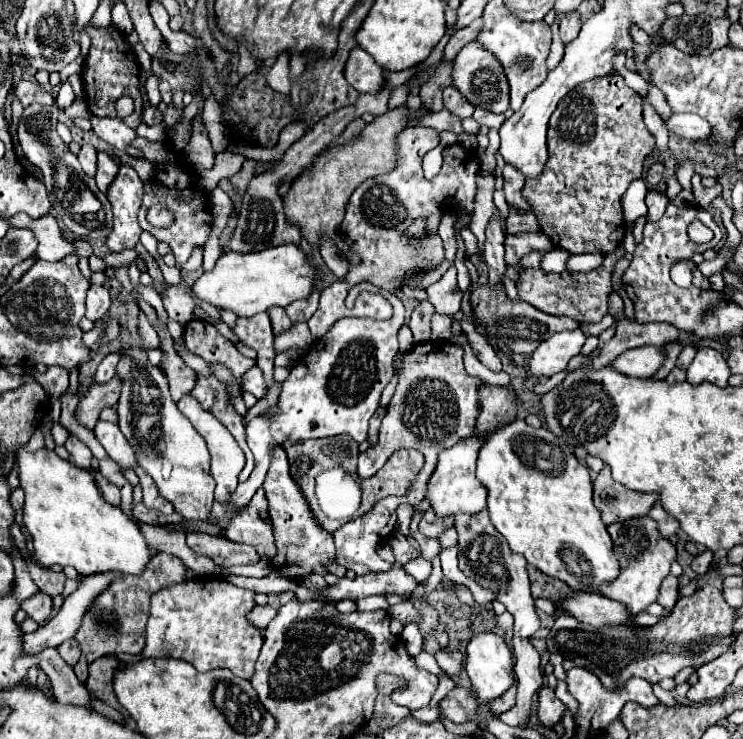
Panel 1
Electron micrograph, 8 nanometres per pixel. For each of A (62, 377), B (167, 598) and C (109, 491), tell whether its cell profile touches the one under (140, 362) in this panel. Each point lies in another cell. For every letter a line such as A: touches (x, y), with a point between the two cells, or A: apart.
A: apart
B: apart
C: apart

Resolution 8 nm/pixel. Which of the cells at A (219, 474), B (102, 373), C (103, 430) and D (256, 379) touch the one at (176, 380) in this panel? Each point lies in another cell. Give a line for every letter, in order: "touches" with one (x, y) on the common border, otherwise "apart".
A: touches (183, 396)
B: apart
C: apart
D: apart

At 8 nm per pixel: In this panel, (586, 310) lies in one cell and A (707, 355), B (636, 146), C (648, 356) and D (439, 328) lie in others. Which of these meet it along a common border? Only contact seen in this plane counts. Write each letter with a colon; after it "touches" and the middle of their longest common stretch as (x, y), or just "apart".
A: apart
B: touches (613, 251)
C: apart
D: apart

